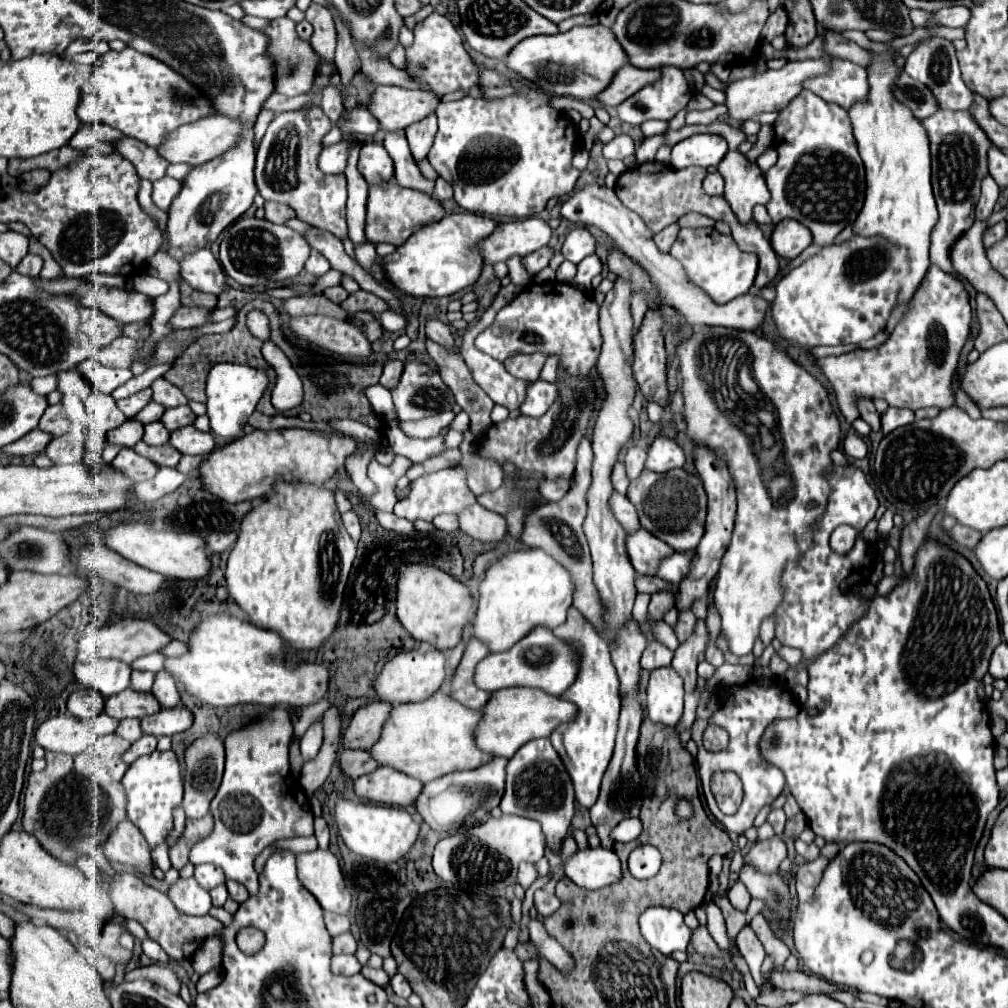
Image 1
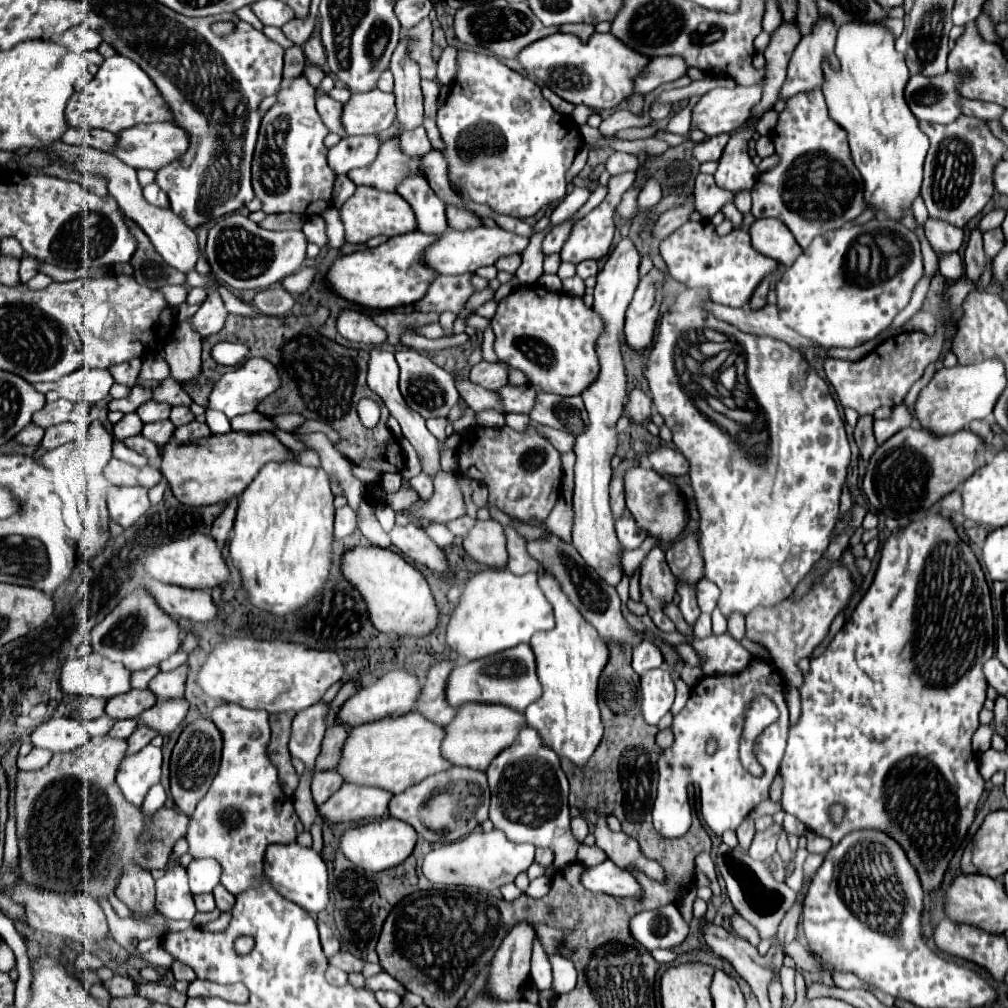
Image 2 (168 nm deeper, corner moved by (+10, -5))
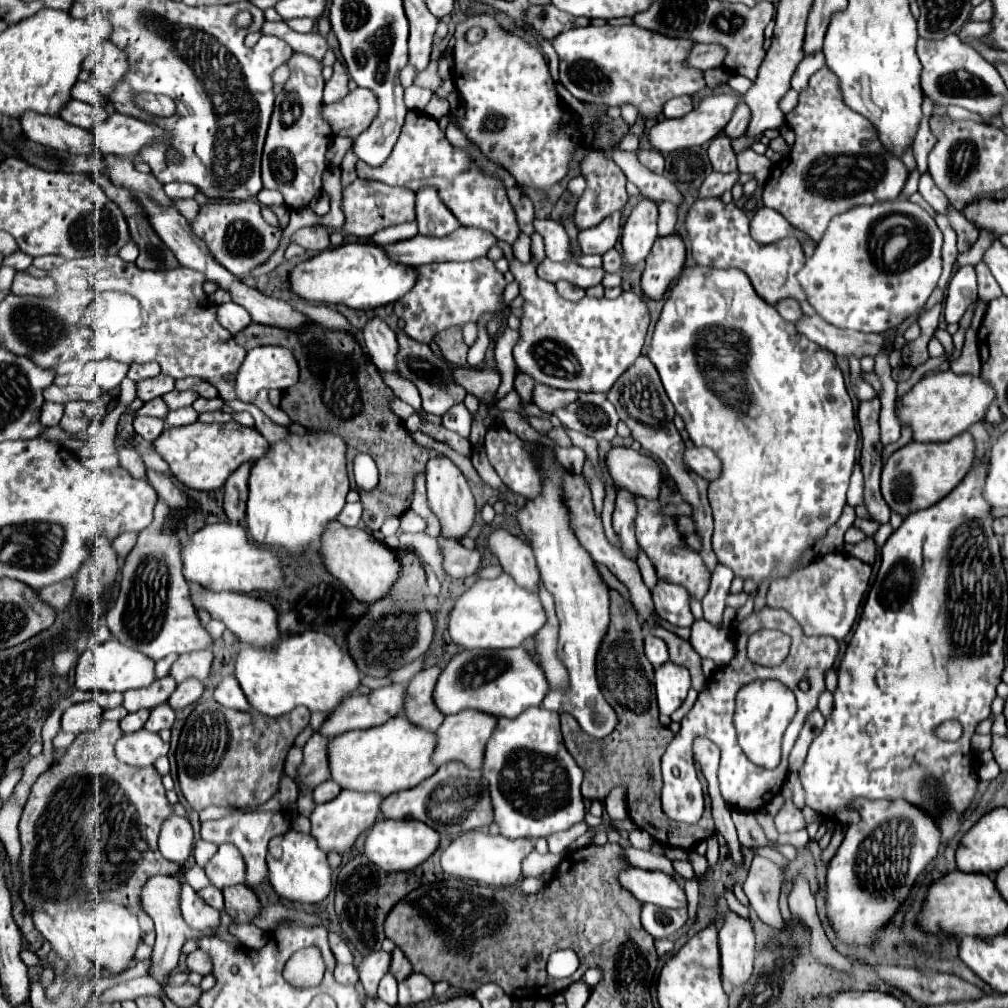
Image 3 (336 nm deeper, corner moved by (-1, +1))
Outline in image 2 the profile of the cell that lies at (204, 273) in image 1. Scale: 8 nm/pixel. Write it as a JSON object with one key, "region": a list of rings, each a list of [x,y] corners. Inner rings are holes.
{"region":[[[62,141],[52,143],[50,147],[46,147],[46,151],[50,151],[54,155],[54,159],[64,159],[64,161],[76,165],[76,169],[82,175],[104,175],[108,179],[108,193],[118,201],[118,205],[124,211],[126,219],[132,219],[134,223],[138,223],[140,229],[150,237],[150,241],[154,243],[154,247],[162,255],[162,259],[170,267],[178,269],[184,275],[190,273],[190,269],[196,269],[196,263],[198,263],[198,257],[200,257],[200,247],[198,247],[196,233],[180,217],[176,217],[170,209],[160,209],[160,207],[150,205],[142,197],[142,187],[136,179],[136,171],[130,169],[124,161],[118,161],[118,157],[114,157],[110,153],[102,153],[98,149],[64,145]]]}

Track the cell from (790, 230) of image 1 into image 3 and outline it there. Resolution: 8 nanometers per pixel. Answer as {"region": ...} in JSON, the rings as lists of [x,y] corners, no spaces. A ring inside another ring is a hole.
{"region":[[[761,207],[757,209],[757,213],[753,215],[751,219],[751,237],[757,241],[757,243],[775,243],[779,239],[785,239],[785,237],[797,237],[803,245],[803,251],[805,255],[813,255],[815,251],[815,241],[809,239],[805,233],[797,231],[795,227],[791,227],[785,217],[773,209],[767,209],[767,207]]]}

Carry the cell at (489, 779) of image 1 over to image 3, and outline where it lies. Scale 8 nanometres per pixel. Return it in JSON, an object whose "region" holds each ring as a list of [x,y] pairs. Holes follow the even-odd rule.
{"region":[[[457,761],[441,765],[435,771],[435,775],[431,775],[417,787],[385,797],[381,803],[381,815],[385,819],[417,819],[427,823],[439,833],[451,833],[451,835],[489,827],[493,823],[489,785],[485,783],[481,771],[467,769],[463,767],[463,763]]]}

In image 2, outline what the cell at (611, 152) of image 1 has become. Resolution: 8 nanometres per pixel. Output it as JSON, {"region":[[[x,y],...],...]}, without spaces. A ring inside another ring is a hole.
{"region":[[[610,153],[604,165],[610,175],[618,175],[622,171],[638,171],[638,159],[630,153]]]}

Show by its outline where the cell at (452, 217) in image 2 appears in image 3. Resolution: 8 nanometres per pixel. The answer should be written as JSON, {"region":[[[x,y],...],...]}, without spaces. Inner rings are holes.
{"region":[[[407,111],[401,135],[383,165],[369,167],[367,163],[357,161],[355,169],[357,177],[361,179],[375,179],[387,185],[407,187],[411,191],[417,191],[421,187],[437,187],[441,201],[449,207],[449,211],[459,219],[463,227],[491,231],[495,237],[507,243],[513,243],[519,235],[515,211],[507,199],[507,189],[503,181],[497,175],[485,173],[469,155],[469,151],[451,145],[439,123],[423,111]]]}

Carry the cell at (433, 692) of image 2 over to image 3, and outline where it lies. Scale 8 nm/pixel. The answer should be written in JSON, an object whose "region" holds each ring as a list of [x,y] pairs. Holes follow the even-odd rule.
{"region":[[[435,665],[423,669],[411,679],[405,695],[405,717],[411,723],[417,723],[417,727],[425,727],[427,731],[435,731],[443,721],[443,713],[439,713],[433,705],[433,687],[439,673],[441,669]]]}

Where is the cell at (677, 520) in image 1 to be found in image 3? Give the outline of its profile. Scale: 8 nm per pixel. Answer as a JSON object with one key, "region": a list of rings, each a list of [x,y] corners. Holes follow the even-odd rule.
{"region":[[[611,447],[605,455],[607,471],[619,489],[635,495],[655,499],[661,489],[661,469],[649,455],[633,451],[631,447]]]}

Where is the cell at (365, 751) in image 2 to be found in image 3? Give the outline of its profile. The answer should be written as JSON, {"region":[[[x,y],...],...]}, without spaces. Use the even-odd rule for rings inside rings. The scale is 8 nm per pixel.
{"region":[[[403,715],[391,717],[387,723],[363,729],[349,731],[333,737],[329,743],[329,771],[331,779],[349,791],[377,791],[383,797],[411,789],[431,777],[437,767],[431,763],[435,749],[435,733],[425,731],[409,723]]]}

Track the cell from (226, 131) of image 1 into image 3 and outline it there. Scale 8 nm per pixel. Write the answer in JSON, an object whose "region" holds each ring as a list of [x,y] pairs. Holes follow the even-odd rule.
{"region":[[[109,113],[109,117],[97,127],[91,129],[95,137],[95,147],[101,153],[113,153],[121,157],[133,157],[149,143],[157,143],[167,139],[167,133],[161,127],[147,125],[135,117]]]}

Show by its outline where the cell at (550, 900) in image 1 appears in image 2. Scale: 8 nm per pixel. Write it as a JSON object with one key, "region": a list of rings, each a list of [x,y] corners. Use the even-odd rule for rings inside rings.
{"region":[[[520,921],[514,929],[504,937],[498,947],[492,971],[488,975],[486,987],[488,993],[496,999],[520,999],[530,977],[530,953],[532,953],[534,927],[528,921]]]}

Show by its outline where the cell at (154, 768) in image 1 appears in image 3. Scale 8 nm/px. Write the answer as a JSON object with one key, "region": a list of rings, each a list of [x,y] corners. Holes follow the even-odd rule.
{"region":[[[145,729],[127,733],[115,743],[117,759],[121,759],[127,765],[137,765],[137,767],[153,765],[155,759],[161,755],[167,755],[167,751],[169,751],[169,745],[161,741],[157,733],[149,733]]]}

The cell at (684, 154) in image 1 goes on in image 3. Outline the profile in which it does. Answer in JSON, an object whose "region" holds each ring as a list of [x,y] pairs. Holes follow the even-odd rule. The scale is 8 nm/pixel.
{"region":[[[739,103],[733,111],[731,121],[725,125],[725,135],[737,139],[747,131],[747,125],[749,125],[749,107],[745,107],[745,103]]]}

